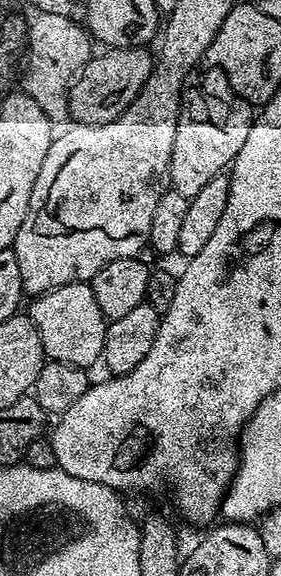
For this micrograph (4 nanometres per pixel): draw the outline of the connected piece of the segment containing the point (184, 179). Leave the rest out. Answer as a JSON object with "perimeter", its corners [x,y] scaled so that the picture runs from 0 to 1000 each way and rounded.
{"perimeter":[[[662,144],[644,160],[637,212],[601,290],[612,332],[651,337],[669,347],[708,337],[751,309],[790,304],[826,286],[851,260],[865,260],[865,247],[879,247],[879,233],[893,233],[907,207],[904,182],[854,170],[797,174],[786,167],[754,167],[687,144]]]}

